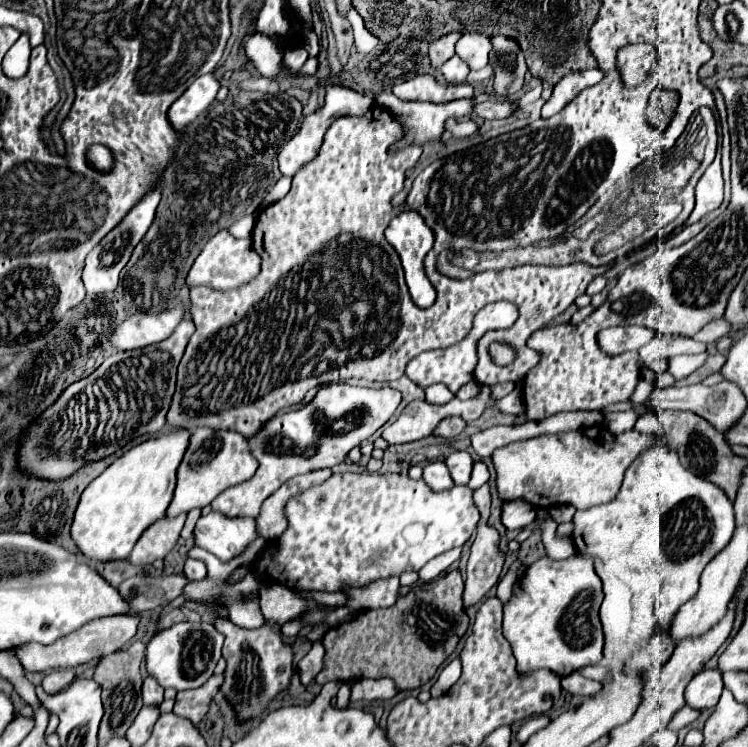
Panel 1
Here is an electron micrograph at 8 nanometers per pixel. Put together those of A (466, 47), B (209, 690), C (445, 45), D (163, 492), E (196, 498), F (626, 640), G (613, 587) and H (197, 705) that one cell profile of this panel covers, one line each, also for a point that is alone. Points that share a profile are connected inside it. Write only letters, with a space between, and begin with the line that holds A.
A
B H
C
D
E
F G

